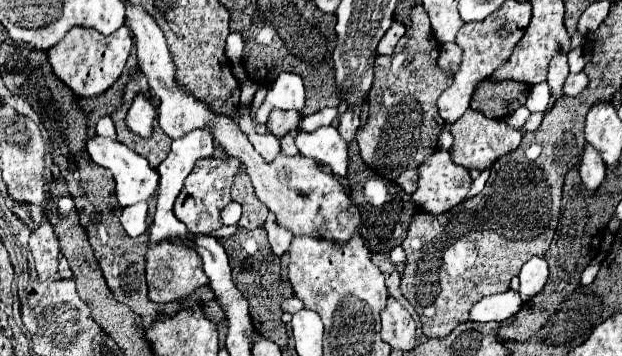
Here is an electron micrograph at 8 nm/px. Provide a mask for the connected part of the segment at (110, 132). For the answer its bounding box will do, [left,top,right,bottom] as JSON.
[95,117,117,139]

